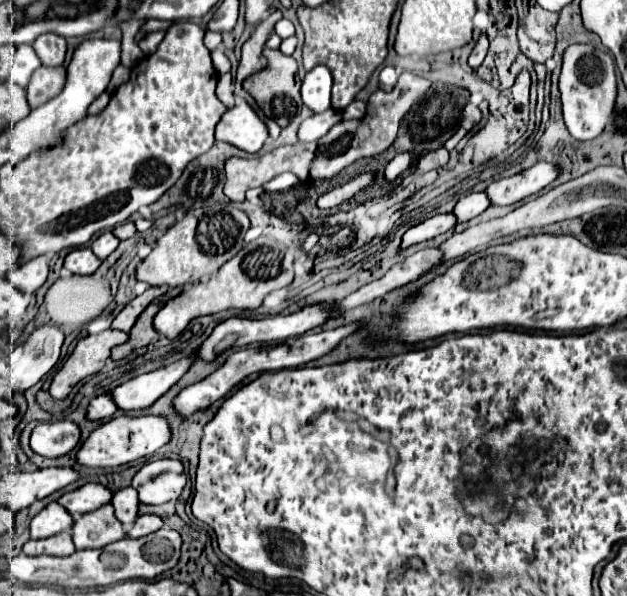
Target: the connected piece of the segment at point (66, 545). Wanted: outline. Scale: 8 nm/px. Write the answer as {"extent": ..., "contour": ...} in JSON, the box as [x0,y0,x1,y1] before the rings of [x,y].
{"extent":[23,533,75,557],"contour":[[[57,533],[55,537],[39,539],[39,541],[27,541],[23,545],[25,555],[55,555],[55,557],[65,557],[73,555],[75,547],[71,541],[69,533]]]}

